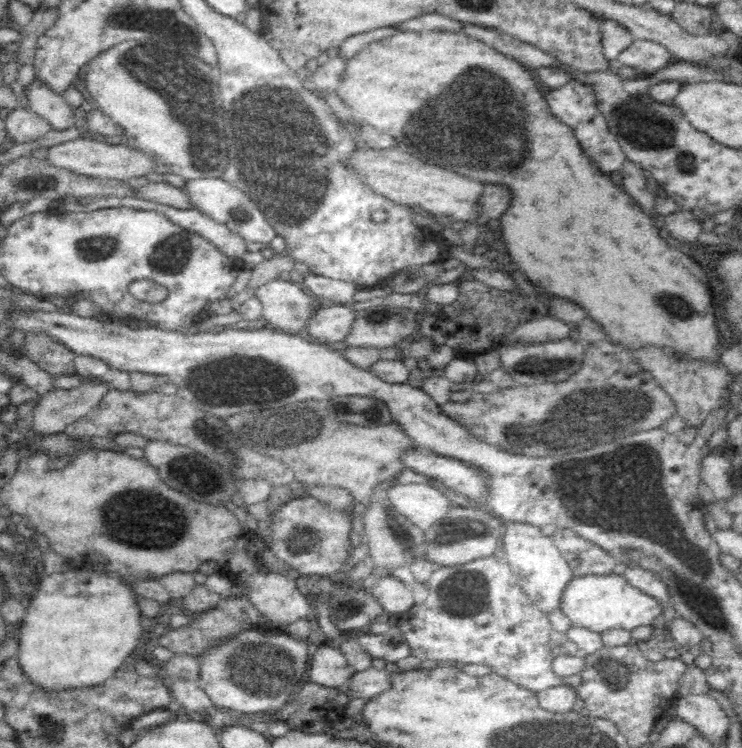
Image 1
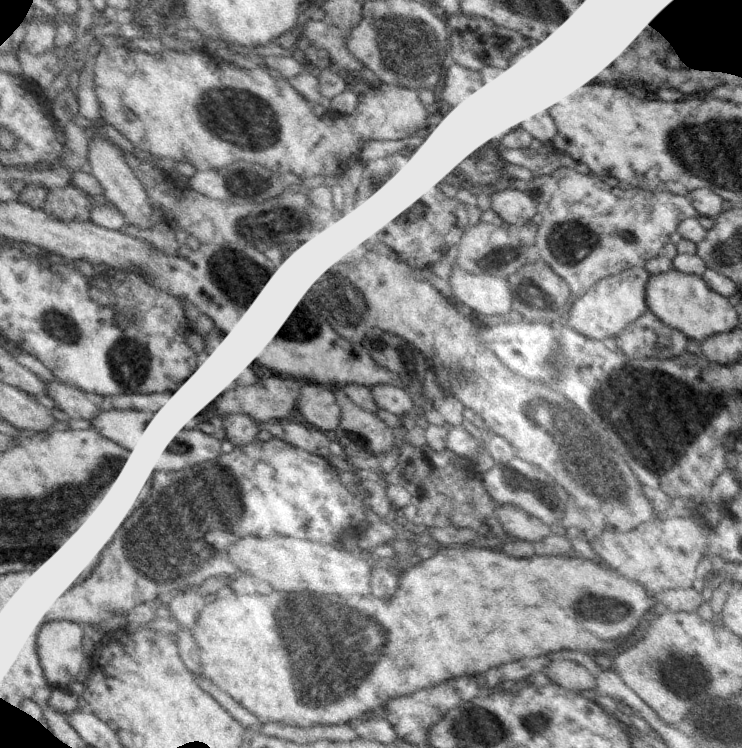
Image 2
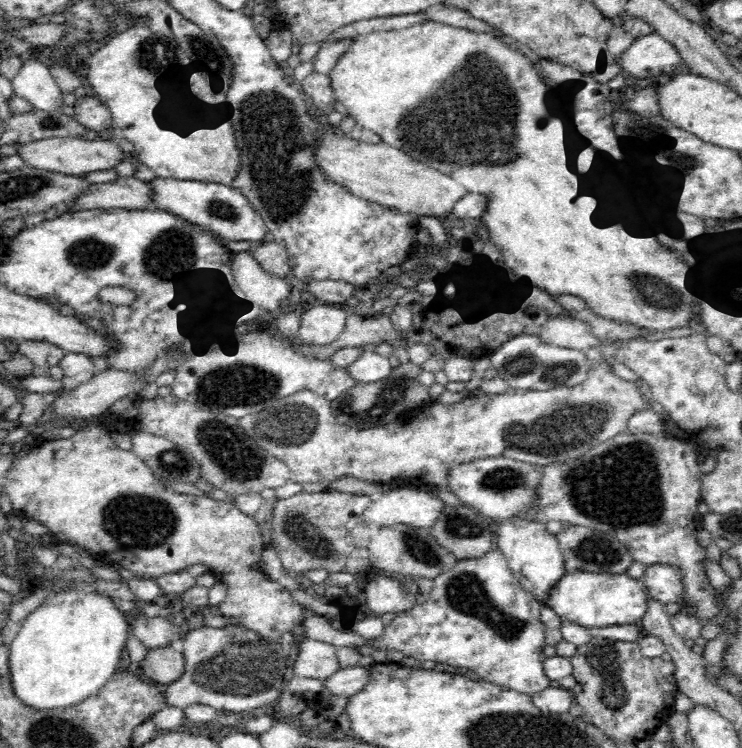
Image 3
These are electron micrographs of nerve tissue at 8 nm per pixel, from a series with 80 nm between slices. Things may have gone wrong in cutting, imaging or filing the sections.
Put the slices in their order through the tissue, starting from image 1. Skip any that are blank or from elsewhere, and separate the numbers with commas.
1, 2, 3

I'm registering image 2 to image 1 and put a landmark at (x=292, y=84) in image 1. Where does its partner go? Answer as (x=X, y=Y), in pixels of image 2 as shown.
(x=162, y=591)

